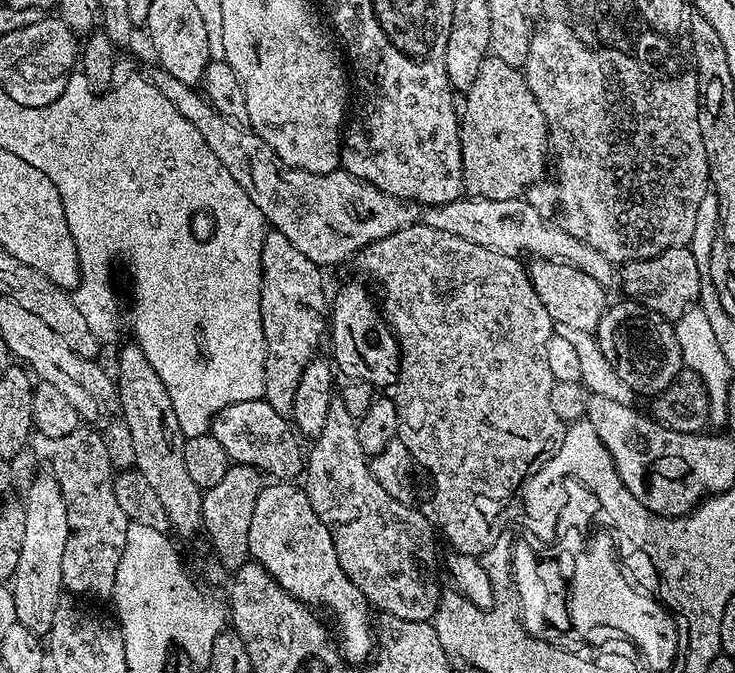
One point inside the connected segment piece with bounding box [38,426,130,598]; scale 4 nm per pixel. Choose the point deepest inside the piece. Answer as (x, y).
(97, 526)

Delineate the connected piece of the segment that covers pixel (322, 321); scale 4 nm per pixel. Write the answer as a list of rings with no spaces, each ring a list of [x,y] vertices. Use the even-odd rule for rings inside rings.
[[[265,231],[260,255],[260,317],[265,350],[262,399],[283,416],[292,411],[298,382],[302,382],[302,370],[306,370],[311,360],[317,359],[319,352],[316,351],[330,332],[324,280],[320,272],[321,265],[310,262],[286,234]]]

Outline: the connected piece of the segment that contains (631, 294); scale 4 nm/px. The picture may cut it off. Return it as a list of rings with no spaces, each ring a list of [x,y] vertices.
[[[688,246],[671,248],[649,260],[629,260],[622,268],[623,295],[673,322],[680,320],[682,314],[699,301],[701,279],[698,262],[694,262],[694,254]]]

